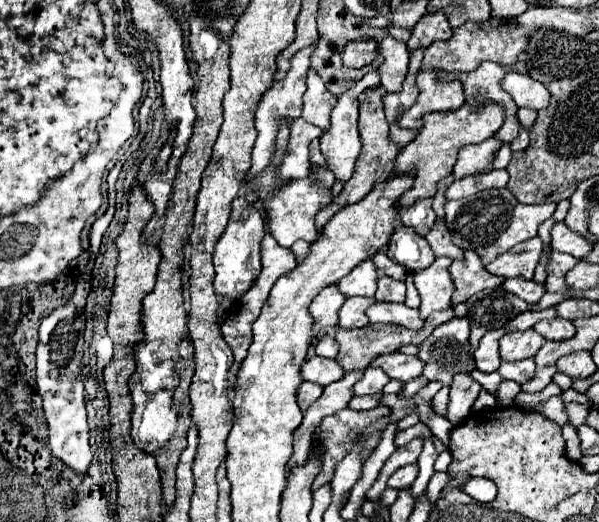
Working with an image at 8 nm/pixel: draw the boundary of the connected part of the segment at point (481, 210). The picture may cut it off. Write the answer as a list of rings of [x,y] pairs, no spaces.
[[[484,189],[480,193],[474,193],[472,197],[448,201],[444,219],[446,219],[446,227],[452,233],[452,241],[460,249],[476,251],[482,263],[488,265],[516,243],[536,237],[540,223],[550,219],[554,209],[556,209],[554,203],[522,205],[508,189]]]

